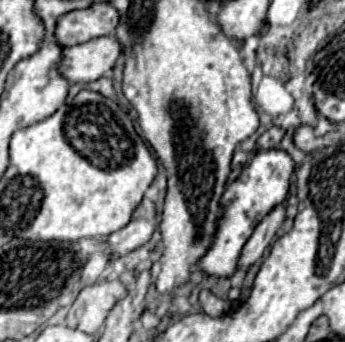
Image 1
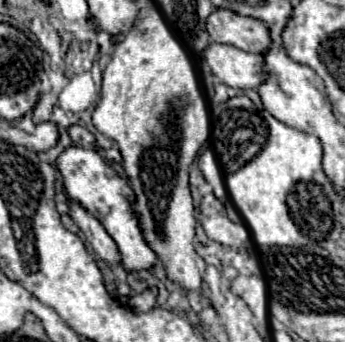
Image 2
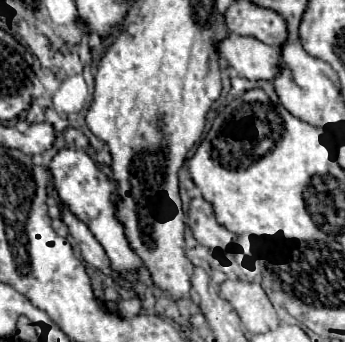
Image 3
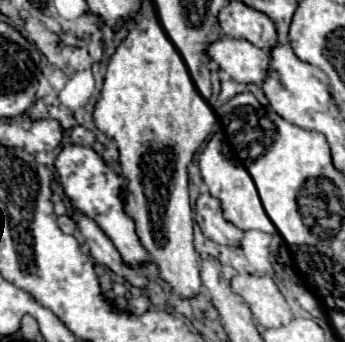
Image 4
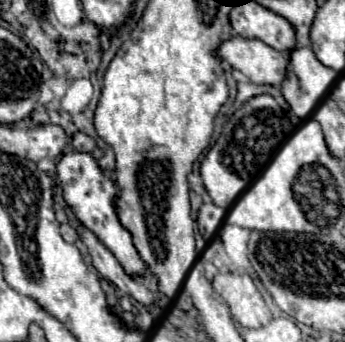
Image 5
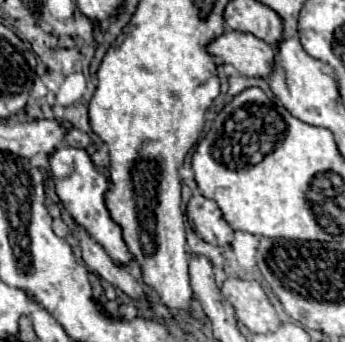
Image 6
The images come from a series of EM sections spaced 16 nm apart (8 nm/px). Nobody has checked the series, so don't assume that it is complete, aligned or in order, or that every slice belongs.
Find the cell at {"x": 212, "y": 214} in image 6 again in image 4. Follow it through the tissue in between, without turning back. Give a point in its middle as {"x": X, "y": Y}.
{"x": 209, "y": 214}

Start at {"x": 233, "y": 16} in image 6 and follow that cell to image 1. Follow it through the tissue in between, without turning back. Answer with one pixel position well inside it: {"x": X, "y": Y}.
{"x": 73, "y": 29}

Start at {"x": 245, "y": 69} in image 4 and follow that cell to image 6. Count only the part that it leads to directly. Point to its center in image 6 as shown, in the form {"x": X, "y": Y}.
{"x": 243, "y": 51}

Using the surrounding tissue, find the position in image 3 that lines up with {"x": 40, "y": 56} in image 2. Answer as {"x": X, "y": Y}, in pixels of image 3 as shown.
{"x": 29, "y": 60}

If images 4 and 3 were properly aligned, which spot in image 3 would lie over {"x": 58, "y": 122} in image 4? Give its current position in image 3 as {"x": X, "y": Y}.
{"x": 53, "y": 124}

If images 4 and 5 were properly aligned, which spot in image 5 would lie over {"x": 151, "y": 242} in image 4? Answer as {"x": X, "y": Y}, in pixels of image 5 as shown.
{"x": 151, "y": 255}

